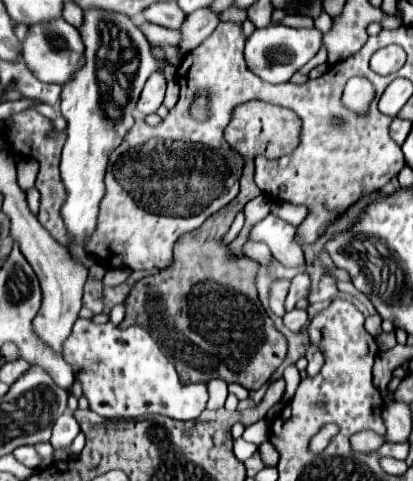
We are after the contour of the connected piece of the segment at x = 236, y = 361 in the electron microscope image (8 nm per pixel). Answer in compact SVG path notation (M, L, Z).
M249 160L241 176L237 198L209 216L199 228L183 234L173 246L171 266L141 278L125 300L127 316L119 326L143 326L149 330L163 352L167 352L167 358L175 364L179 378L185 384L209 382L213 376L223 380L225 374L227 382L257 390L269 382L285 360L287 338L273 326L257 298L257 262L247 256L237 260L229 258L227 248L219 244L237 212L261 194L253 176L255 170Z

